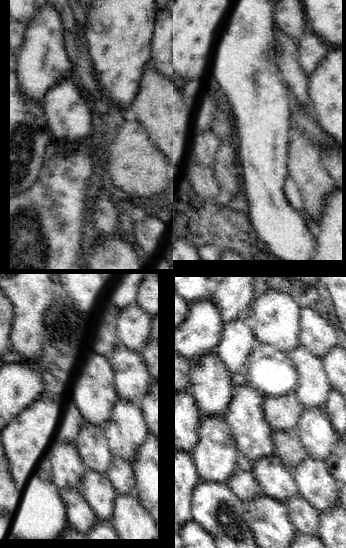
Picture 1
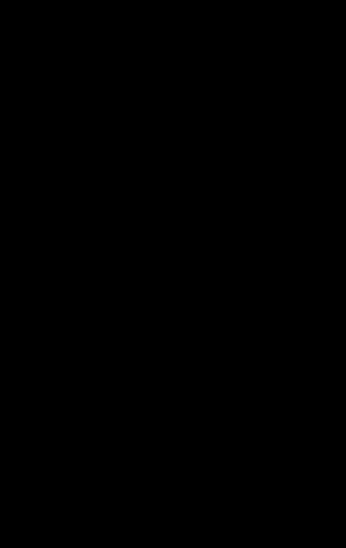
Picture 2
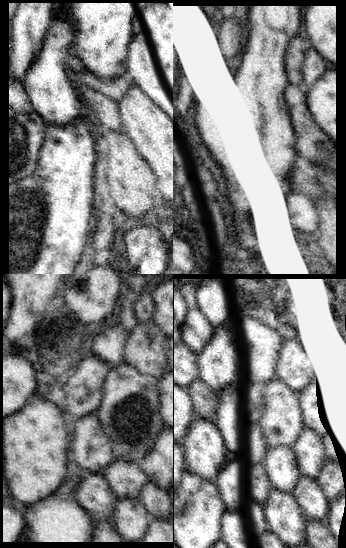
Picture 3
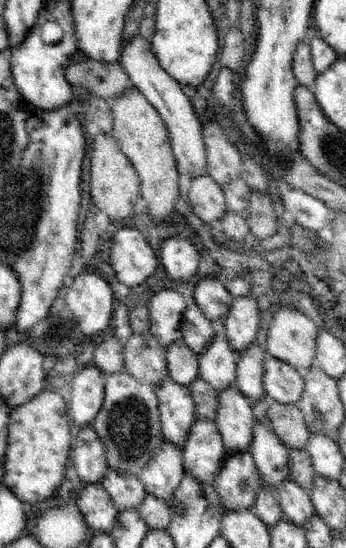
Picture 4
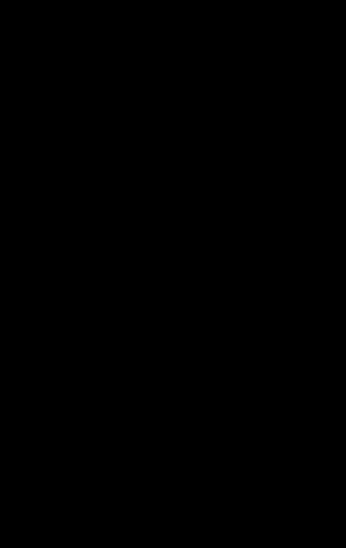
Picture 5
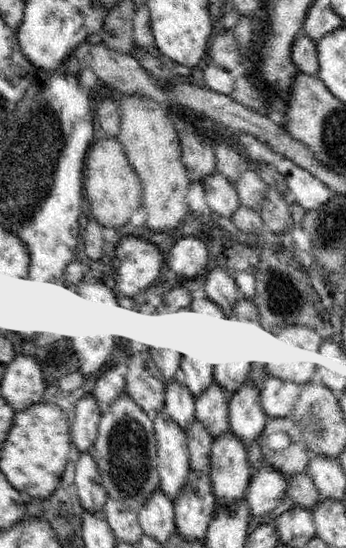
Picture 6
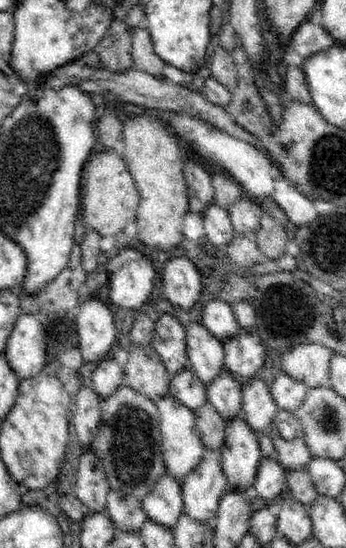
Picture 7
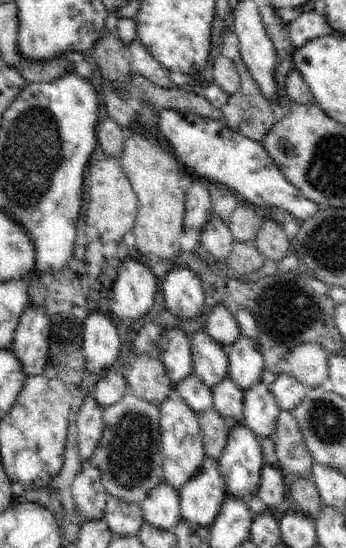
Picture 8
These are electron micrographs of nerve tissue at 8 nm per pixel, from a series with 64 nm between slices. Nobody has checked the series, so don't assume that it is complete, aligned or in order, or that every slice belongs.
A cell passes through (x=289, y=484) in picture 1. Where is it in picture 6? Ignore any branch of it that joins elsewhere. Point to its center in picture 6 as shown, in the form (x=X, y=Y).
(x=296, y=528)

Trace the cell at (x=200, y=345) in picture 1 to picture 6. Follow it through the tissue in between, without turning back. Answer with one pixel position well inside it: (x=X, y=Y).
(x=213, y=409)

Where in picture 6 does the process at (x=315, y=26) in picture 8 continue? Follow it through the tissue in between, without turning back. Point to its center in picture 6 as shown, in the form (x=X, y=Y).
(x=319, y=22)

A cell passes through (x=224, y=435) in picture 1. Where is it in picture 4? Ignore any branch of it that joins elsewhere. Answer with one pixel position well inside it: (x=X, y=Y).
(x=238, y=483)

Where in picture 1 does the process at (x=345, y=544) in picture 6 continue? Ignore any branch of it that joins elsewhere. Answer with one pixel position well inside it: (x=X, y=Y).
(x=315, y=483)

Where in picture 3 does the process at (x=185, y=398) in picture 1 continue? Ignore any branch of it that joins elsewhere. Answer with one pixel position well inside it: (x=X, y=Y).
(x=204, y=449)

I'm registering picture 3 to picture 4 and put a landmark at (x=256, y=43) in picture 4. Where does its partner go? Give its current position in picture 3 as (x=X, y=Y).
(x=250, y=44)

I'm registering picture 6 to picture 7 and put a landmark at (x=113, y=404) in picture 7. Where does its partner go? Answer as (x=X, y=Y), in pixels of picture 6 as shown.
(x=114, y=421)

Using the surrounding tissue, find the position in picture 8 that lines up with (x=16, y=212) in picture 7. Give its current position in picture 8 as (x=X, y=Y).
(x=21, y=208)

